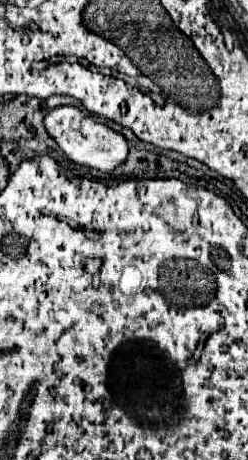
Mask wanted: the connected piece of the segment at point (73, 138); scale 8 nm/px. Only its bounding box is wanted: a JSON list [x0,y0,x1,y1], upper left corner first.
[44,106,128,174]

